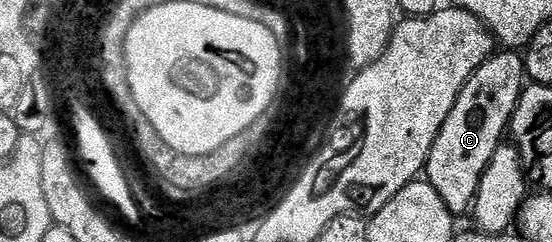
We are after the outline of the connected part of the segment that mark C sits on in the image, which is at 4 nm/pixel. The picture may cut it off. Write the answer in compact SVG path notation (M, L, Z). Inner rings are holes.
M501 50L485 60L467 78L463 90L459 90L455 106L451 106L451 114L447 114L447 122L443 122L423 169L429 187L435 189L454 216L470 211L480 179L496 148L506 139L509 120L526 86L524 55L517 50Z

